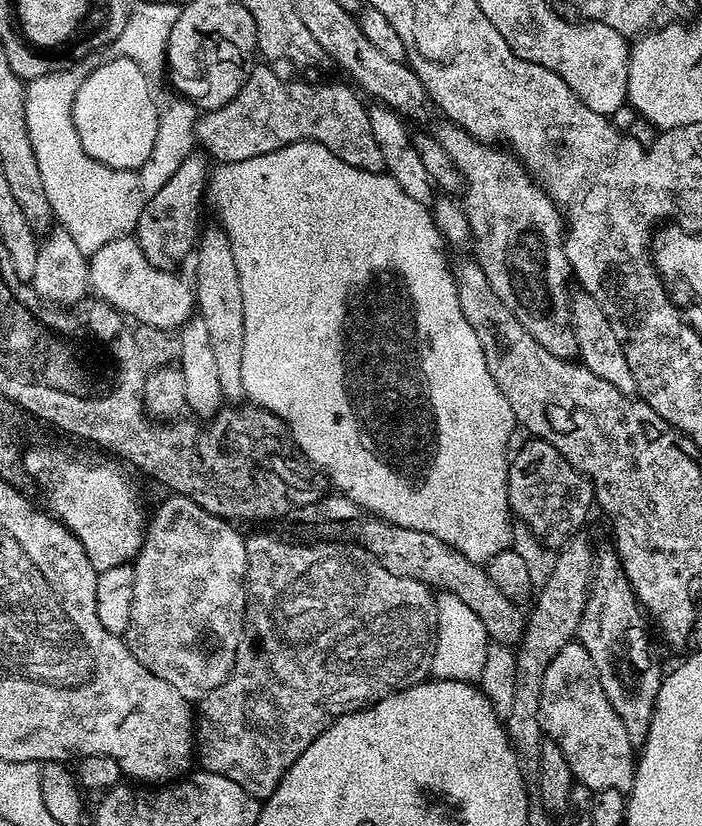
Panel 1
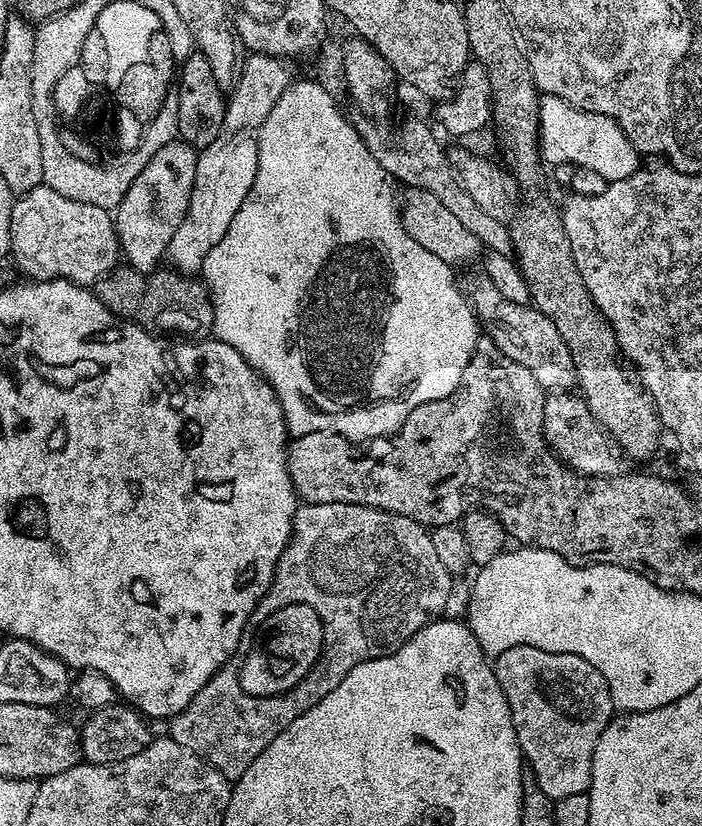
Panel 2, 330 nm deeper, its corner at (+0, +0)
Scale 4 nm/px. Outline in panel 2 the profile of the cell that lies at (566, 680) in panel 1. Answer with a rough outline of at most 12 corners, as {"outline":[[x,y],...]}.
{"outline":[[578,654],[495,657],[520,754],[555,802],[587,792],[614,715]]}

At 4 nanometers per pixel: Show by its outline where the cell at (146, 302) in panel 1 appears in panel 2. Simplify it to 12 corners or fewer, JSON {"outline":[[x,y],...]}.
{"outline":[[46,184],[10,214],[32,280],[95,285],[122,253],[111,211]]}

